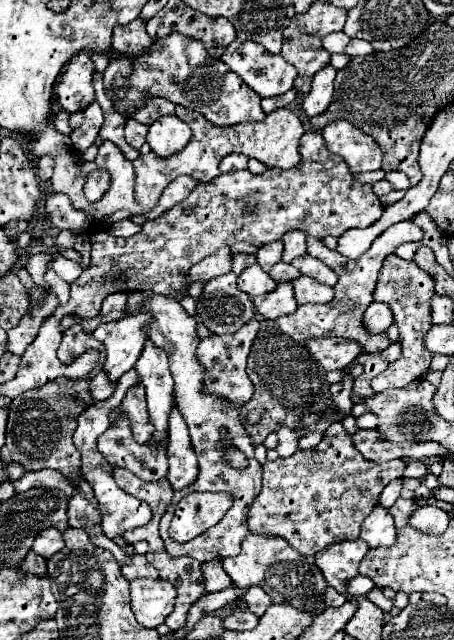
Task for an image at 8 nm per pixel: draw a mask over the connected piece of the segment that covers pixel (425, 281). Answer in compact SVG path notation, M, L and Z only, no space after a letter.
M396 254L388 256L384 260L384 266L380 270L380 278L376 284L374 300L384 302L394 312L394 324L400 328L400 344L402 344L402 356L396 362L390 362L388 368L372 378L372 390L376 394L388 390L388 388L404 388L412 380L420 378L430 368L432 354L424 348L424 336L430 330L430 298L434 296L434 280L424 270L420 270L414 262L402 260Z

